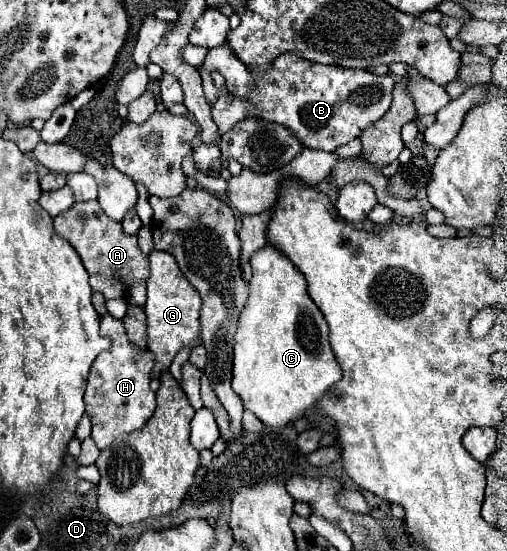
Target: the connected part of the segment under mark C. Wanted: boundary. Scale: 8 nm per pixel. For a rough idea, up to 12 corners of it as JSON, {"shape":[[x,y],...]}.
{"shape":[[252,259],[232,389],[266,427],[342,377],[304,275]]}

